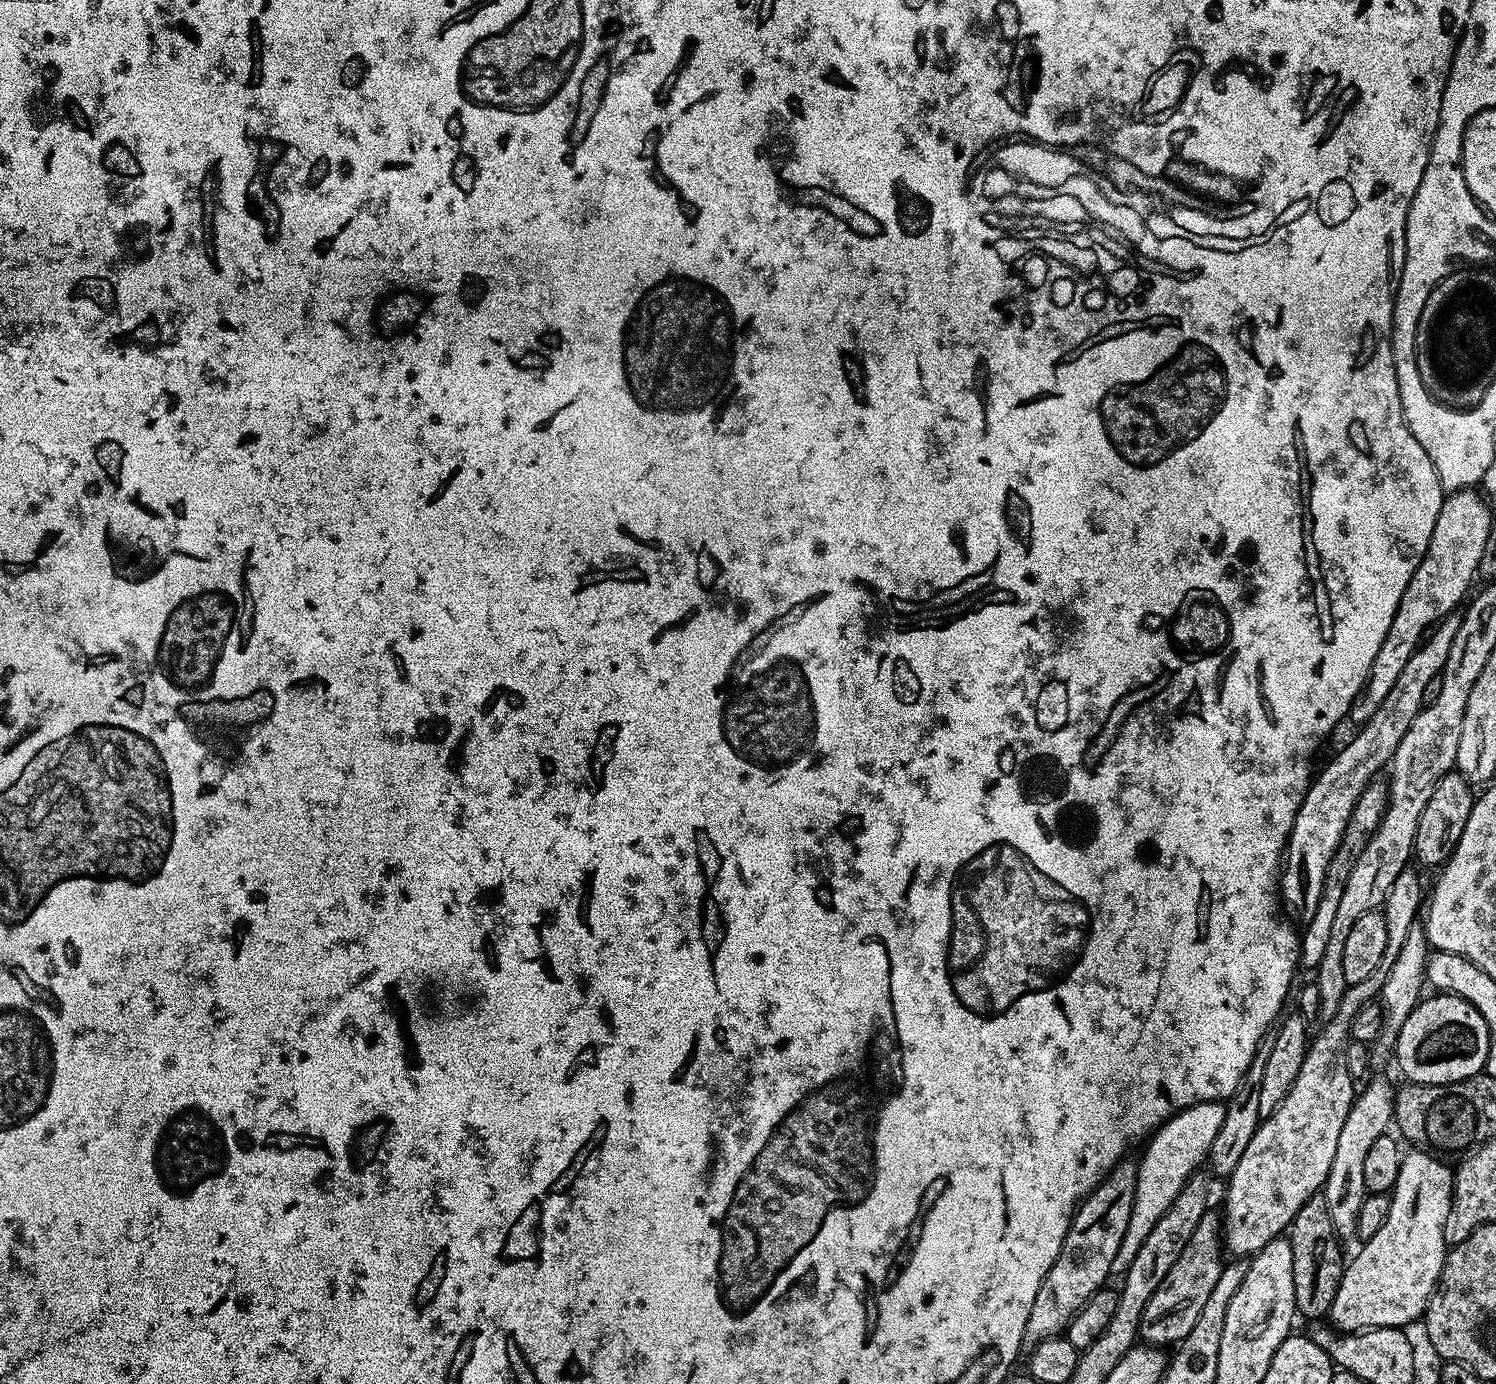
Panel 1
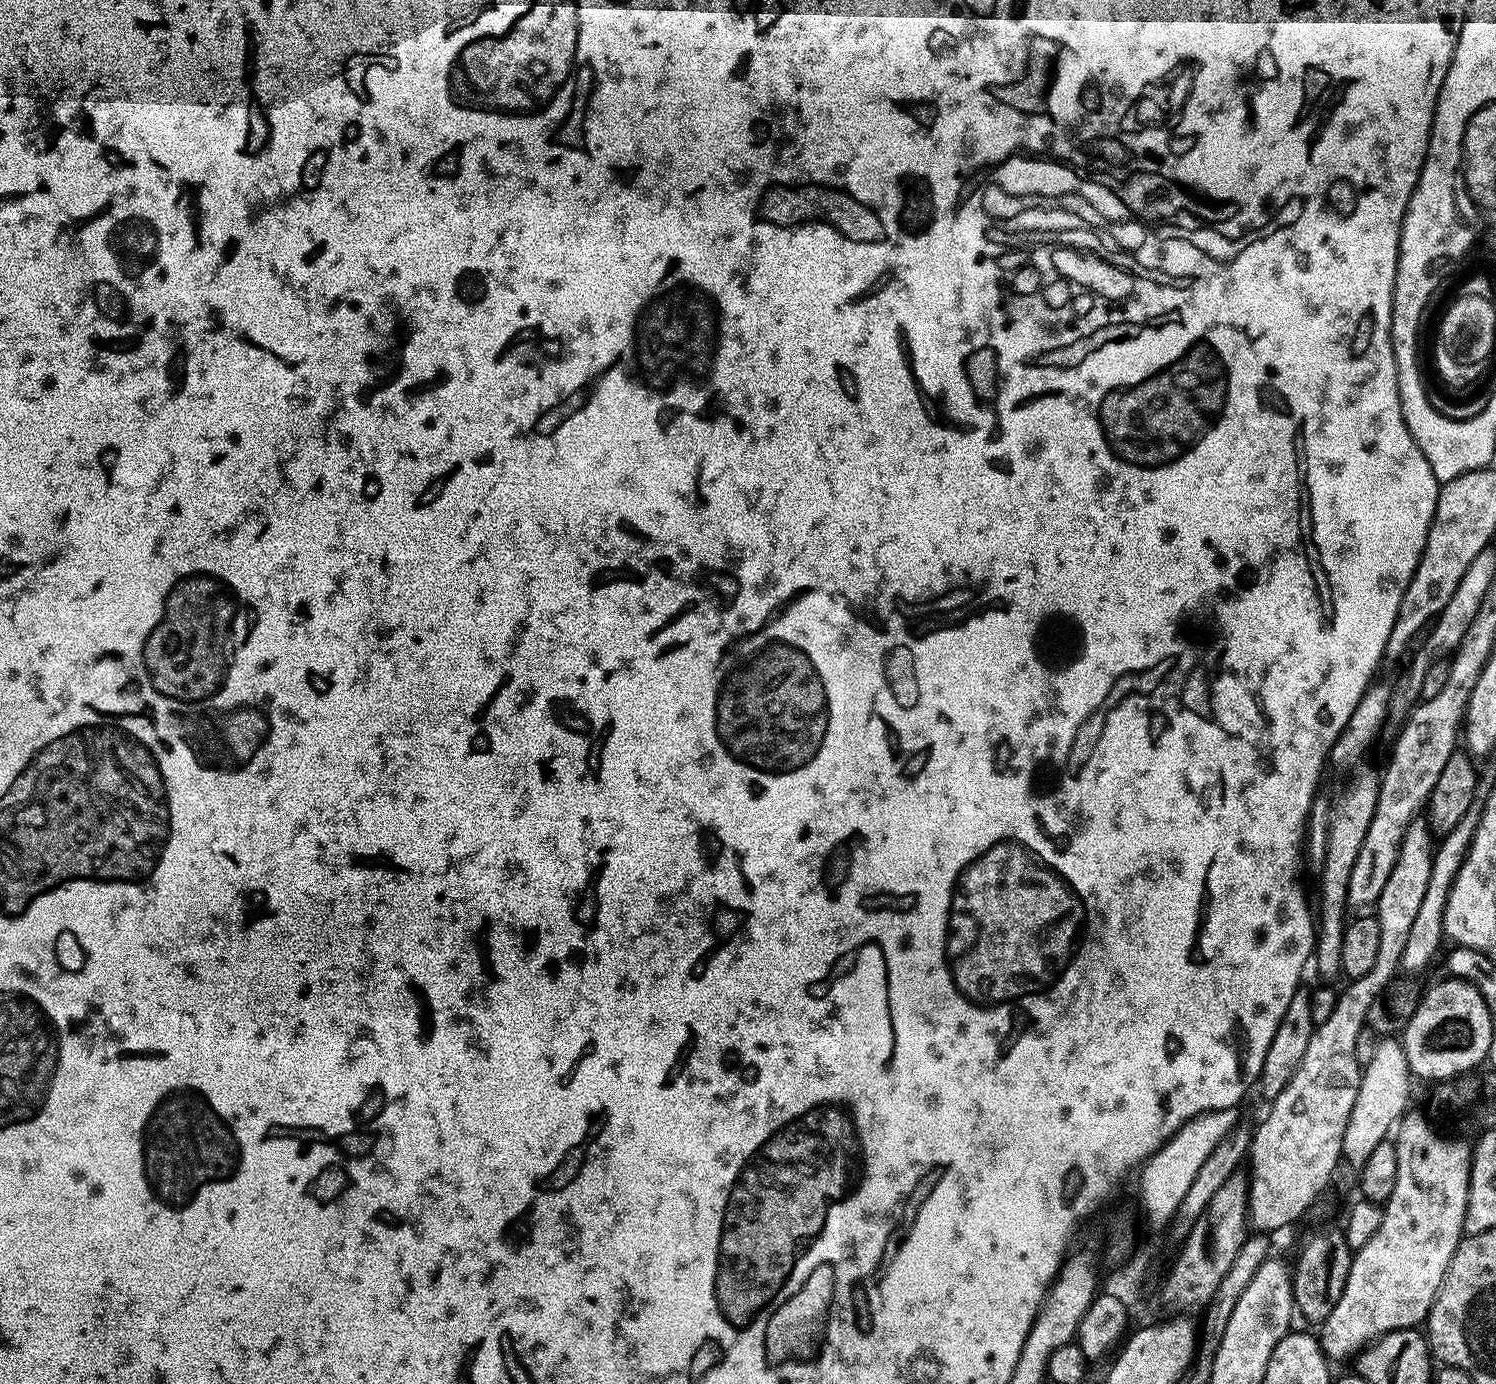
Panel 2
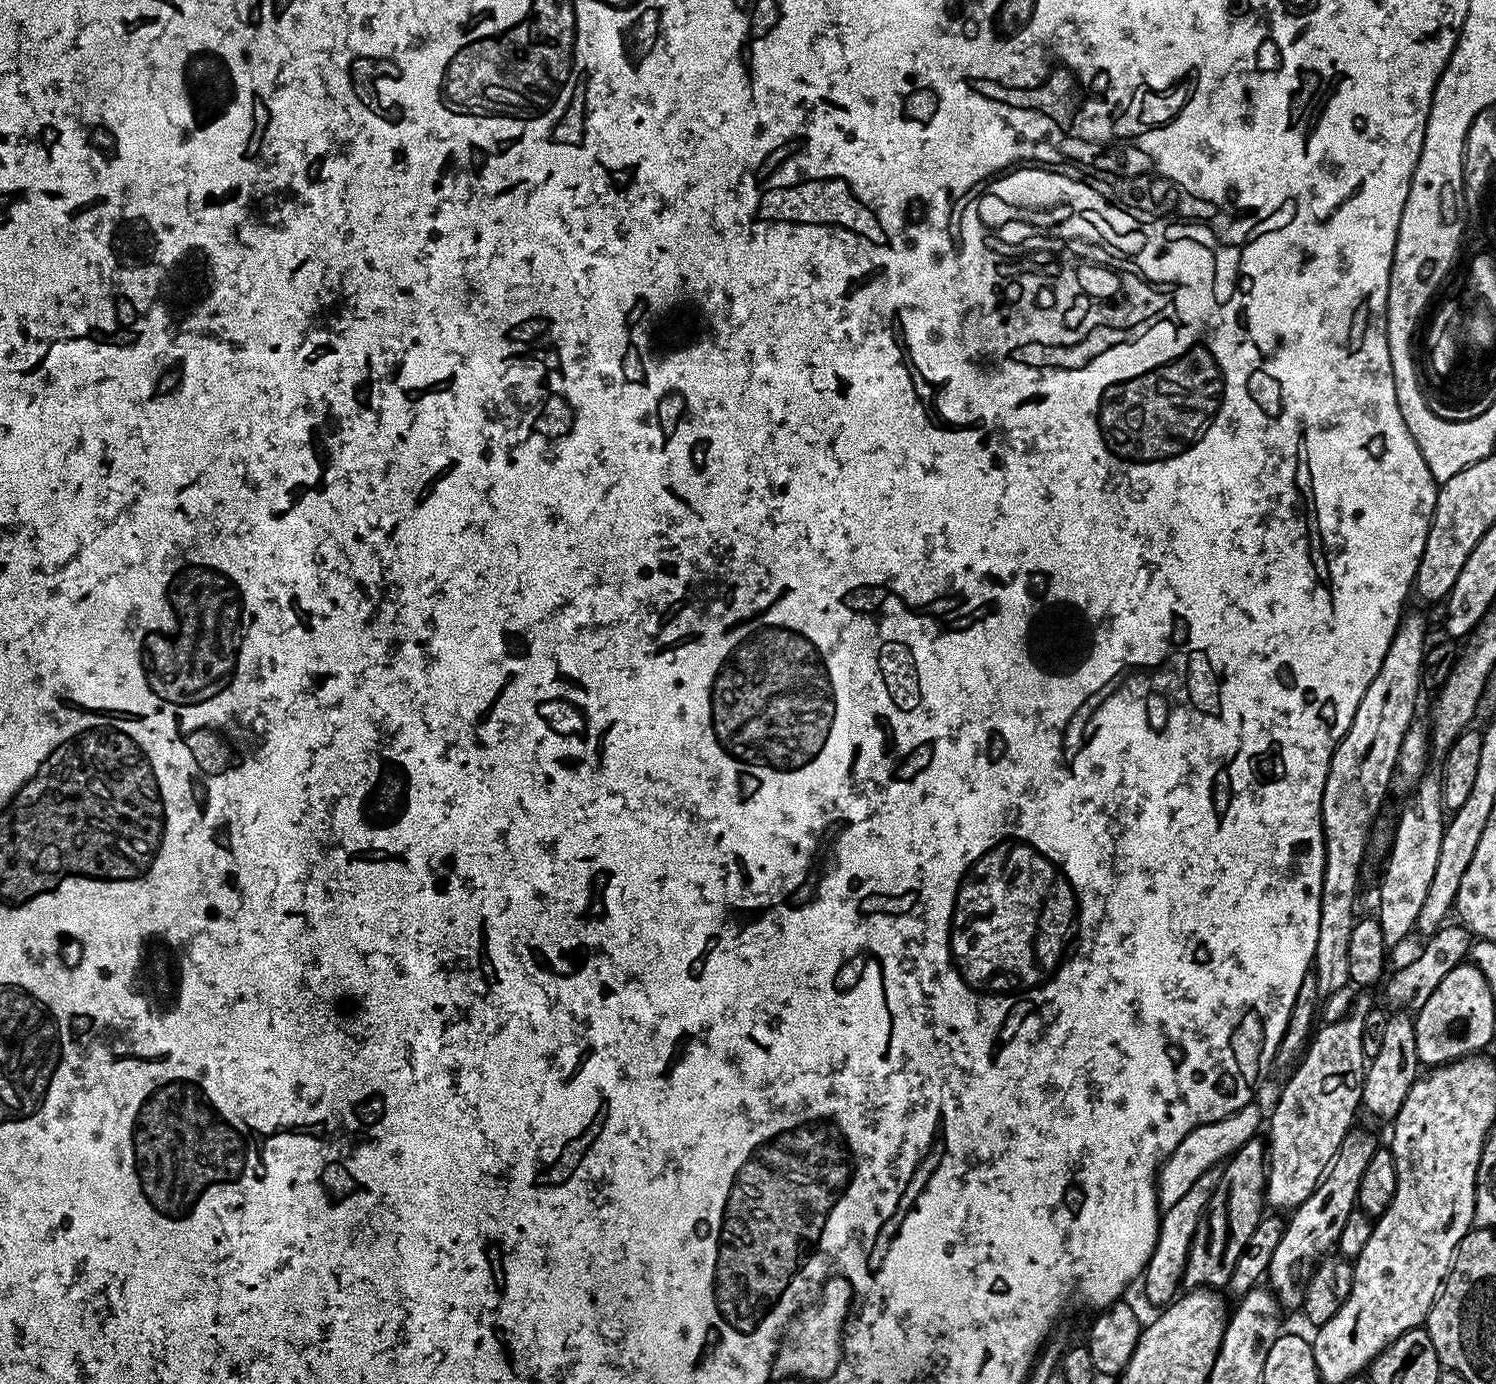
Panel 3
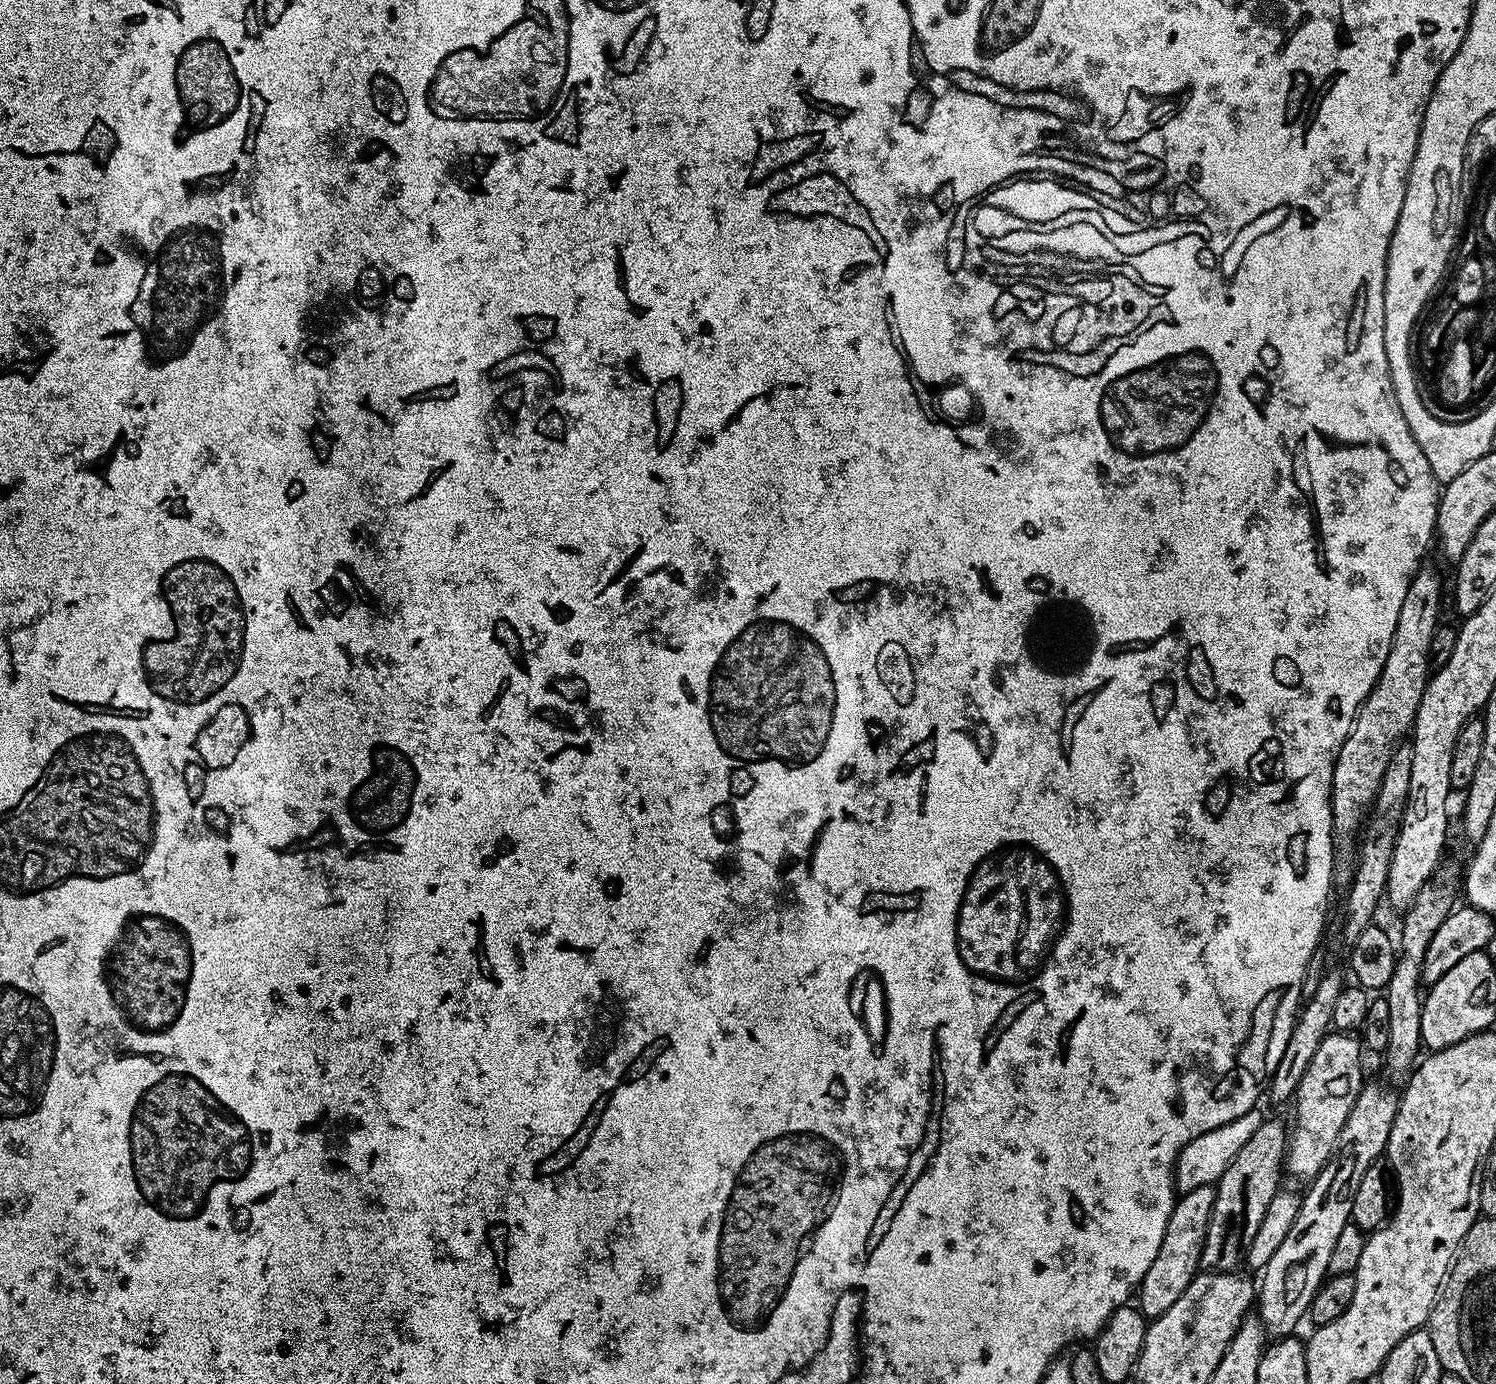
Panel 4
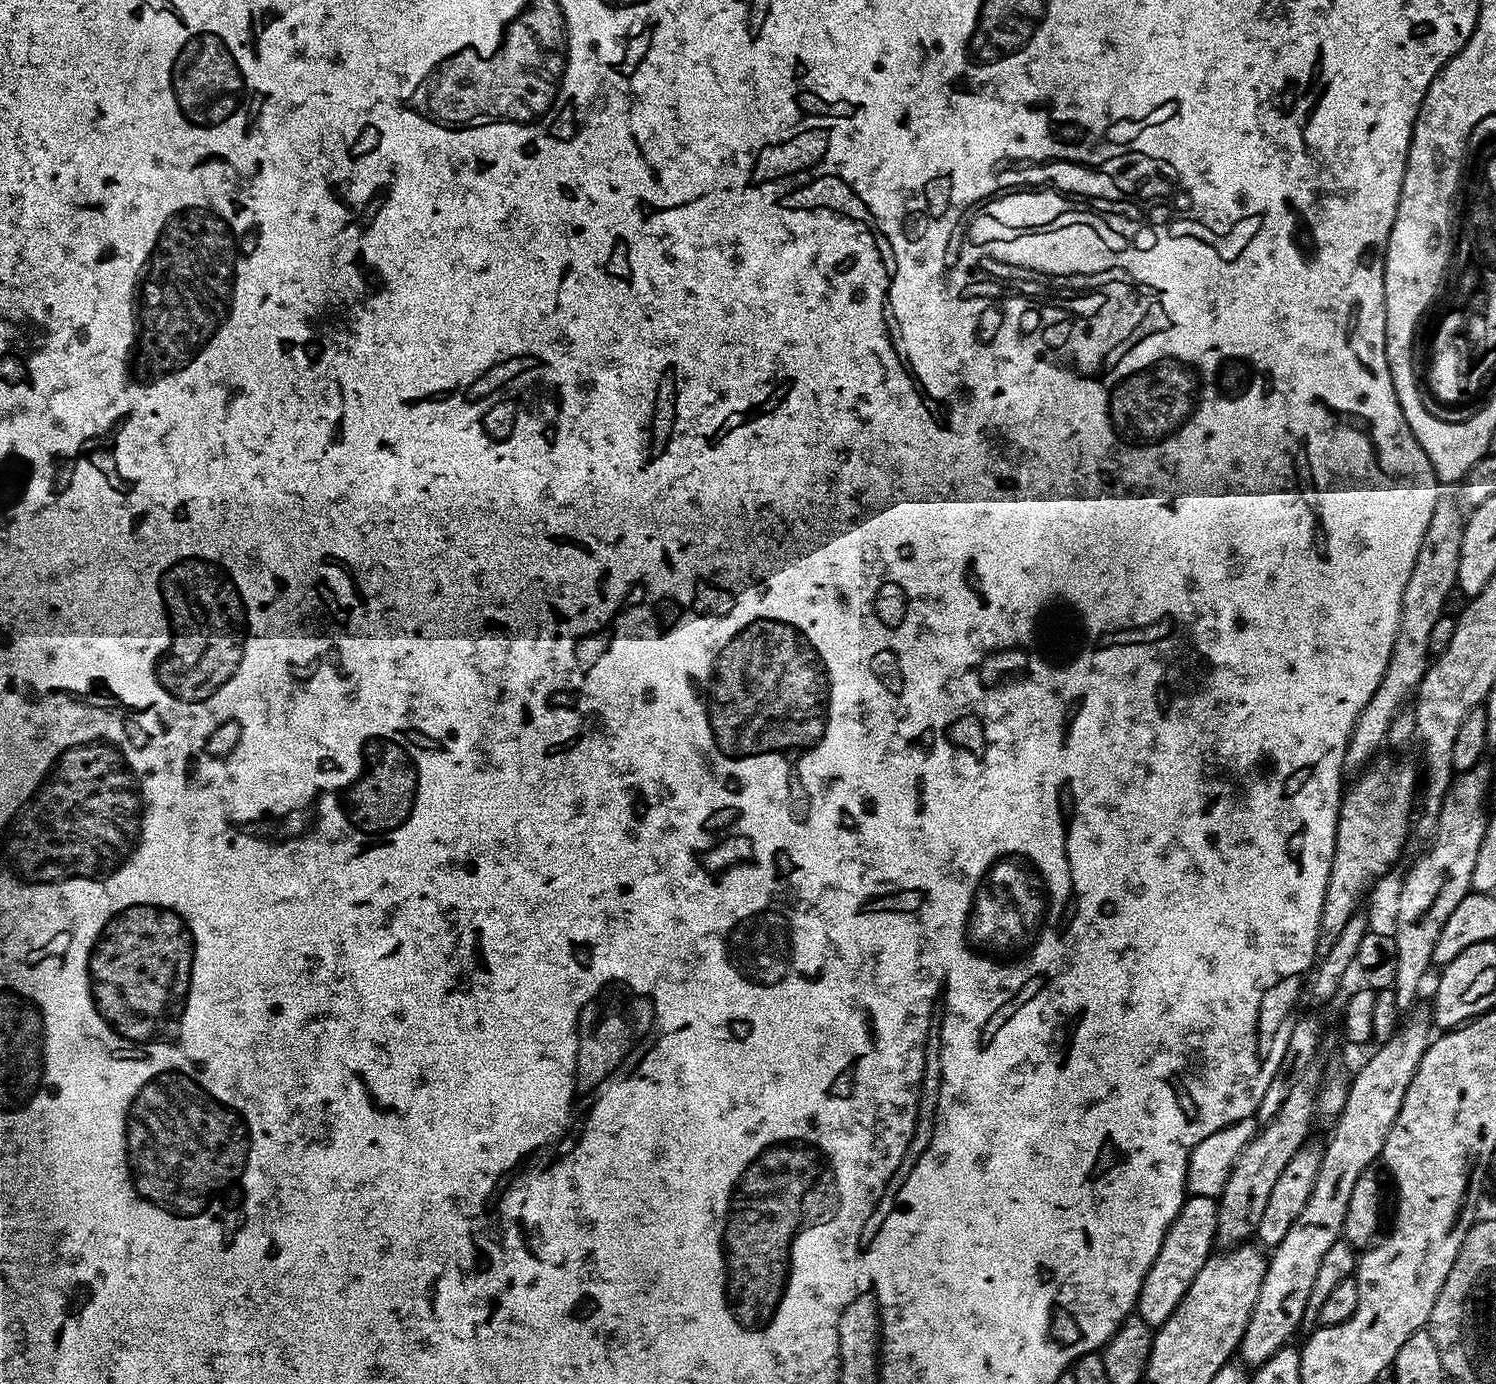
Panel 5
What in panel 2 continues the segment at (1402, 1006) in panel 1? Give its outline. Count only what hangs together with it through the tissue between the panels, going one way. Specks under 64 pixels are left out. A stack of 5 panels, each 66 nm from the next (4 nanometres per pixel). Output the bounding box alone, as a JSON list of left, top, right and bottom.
[1399,810,1480,972]

